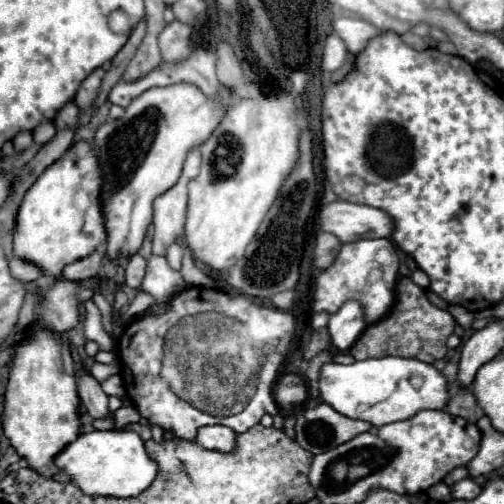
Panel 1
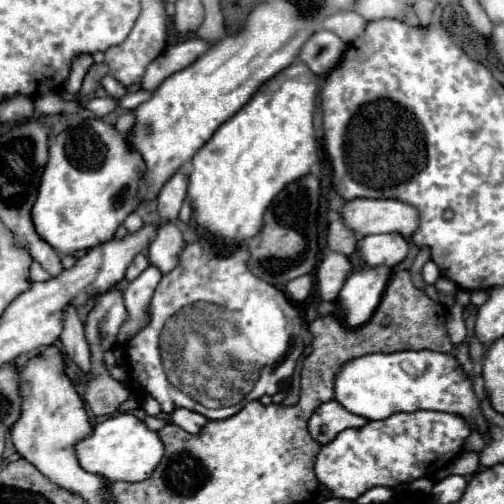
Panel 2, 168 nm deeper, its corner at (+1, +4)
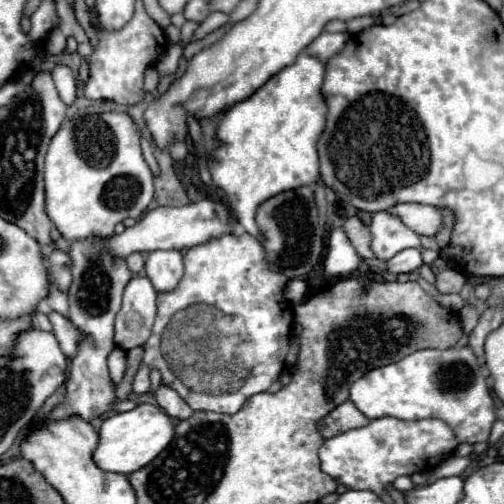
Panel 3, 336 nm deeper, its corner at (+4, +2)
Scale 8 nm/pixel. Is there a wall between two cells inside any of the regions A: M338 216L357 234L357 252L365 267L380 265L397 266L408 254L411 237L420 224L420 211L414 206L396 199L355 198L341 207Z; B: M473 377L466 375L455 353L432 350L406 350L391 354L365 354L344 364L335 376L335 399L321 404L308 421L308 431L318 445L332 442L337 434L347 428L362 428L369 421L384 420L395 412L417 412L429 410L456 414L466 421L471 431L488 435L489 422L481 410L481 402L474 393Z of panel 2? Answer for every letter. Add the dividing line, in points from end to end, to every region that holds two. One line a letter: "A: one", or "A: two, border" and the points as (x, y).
A: two, border (360, 238), (370, 233), (396, 232), (401, 233), (409, 240)
B: two, border (335, 399), (347, 409), (362, 415), (368, 421)

